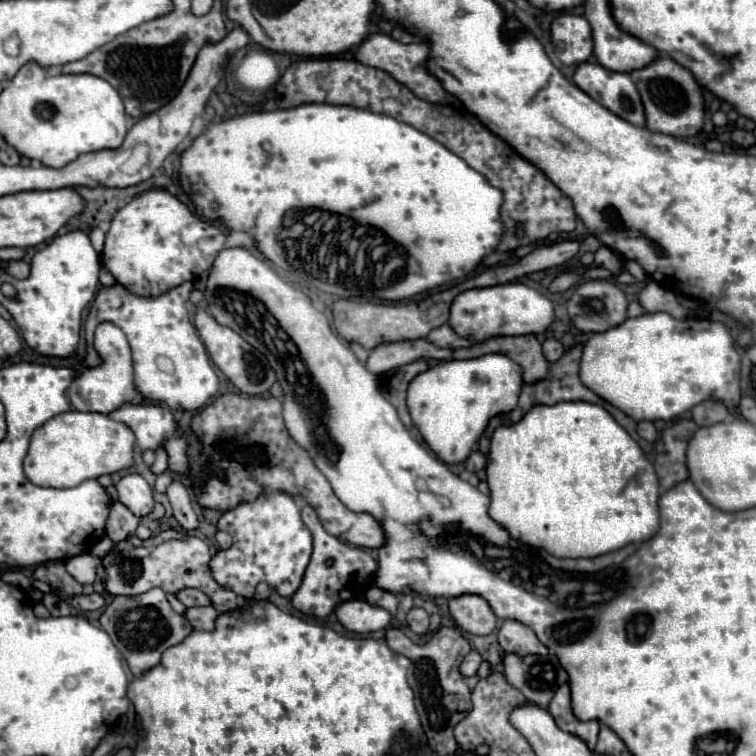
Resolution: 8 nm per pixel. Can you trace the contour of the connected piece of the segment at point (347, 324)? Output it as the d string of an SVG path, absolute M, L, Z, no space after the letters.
M449 287L433 293L431 297L419 303L397 303L397 305L373 305L359 303L353 299L339 299L333 303L333 325L337 333L345 341L361 343L365 349L373 349L383 341L405 341L405 339L421 339L427 337L431 329L437 329L449 319L449 305L461 287Z

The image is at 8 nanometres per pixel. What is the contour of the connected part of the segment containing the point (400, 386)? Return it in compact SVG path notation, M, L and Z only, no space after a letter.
M417 359L417 361L413 361L413 363L407 363L407 367L393 369L391 375L381 375L381 391L383 391L385 399L389 399L389 401L395 405L395 409L397 409L397 413L399 413L399 417L401 417L401 421L403 421L403 425L405 425L407 429L411 429L413 423L411 423L409 413L407 413L405 391L407 391L409 381L411 381L417 373L421 373L421 371L425 371L425 369L427 369L427 361L425 361L425 359Z

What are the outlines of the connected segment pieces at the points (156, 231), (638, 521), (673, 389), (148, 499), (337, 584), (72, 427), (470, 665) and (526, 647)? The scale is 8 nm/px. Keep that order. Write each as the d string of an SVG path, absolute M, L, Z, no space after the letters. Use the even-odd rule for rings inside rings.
M151 189L117 211L101 255L103 265L127 291L141 297L157 297L185 281L195 281L207 271L223 249L225 237L227 231L223 227L201 221L165 189Z
M565 401L553 407L533 407L533 411L529 411L519 423L499 425L491 437L491 449L487 453L487 485L491 497L489 517L501 523L513 539L521 539L521 543L543 549L557 559L599 557L629 543L647 541L657 533L659 483L649 465L651 463L641 447L601 405Z
M645 313L641 317L627 319L609 331L593 333L583 349L579 377L595 395L621 409L635 421L669 421L707 397L721 399L729 409L733 409L739 403L739 369L741 359L737 347L723 323L711 319L677 321L667 313Z
M127 475L115 485L119 493L119 501L127 505L135 515L147 515L155 501L153 501L153 489L141 475Z
M305 507L301 517L303 517L303 523L309 527L309 531L313 535L313 555L311 555L311 563L305 571L303 583L295 591L295 595L291 597L291 603L297 611L301 611L305 615L311 615L311 617L321 617L323 619L323 617L331 615L335 611L335 607L341 605L343 601L363 597L367 593L367 589L373 585L373 575L375 575L379 565L367 549L353 547L345 541L339 541L339 539L331 537L323 529L323 525L321 525L319 517L315 515L313 507ZM327 559L333 559L331 567L325 565Z
M67 411L49 419L33 433L29 453L23 463L25 477L39 487L77 487L87 479L97 479L101 475L131 467L133 445L135 437L127 425L117 423L101 413Z
M469 651L467 653L467 657L463 659L463 663L461 663L461 673L465 675L465 677L471 677L471 675L475 675L477 673L477 669L479 669L479 665L481 665L481 655L477 653L477 651Z
M505 621L499 629L499 645L505 653L517 655L547 655L547 647L537 639L537 635L519 621Z

